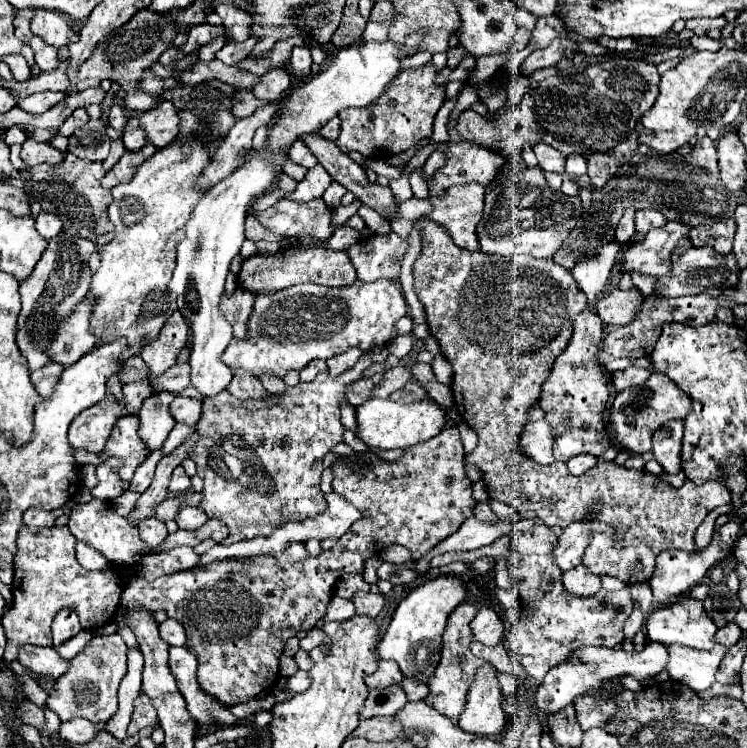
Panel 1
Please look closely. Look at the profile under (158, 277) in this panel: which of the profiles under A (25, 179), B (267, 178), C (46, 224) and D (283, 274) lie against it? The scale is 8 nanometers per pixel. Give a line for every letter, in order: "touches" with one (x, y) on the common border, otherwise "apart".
A: touches (107, 211)
B: touches (175, 252)
C: apart
D: apart

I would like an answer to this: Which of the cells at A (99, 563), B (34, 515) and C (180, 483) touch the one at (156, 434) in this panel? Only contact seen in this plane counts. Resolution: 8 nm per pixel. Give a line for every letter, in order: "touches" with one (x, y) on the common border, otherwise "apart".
A: apart
B: apart
C: apart

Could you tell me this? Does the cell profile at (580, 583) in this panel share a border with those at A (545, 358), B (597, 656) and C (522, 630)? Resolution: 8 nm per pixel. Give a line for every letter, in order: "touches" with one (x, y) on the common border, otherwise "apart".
A: touches (590, 571)
B: apart
C: touches (574, 594)

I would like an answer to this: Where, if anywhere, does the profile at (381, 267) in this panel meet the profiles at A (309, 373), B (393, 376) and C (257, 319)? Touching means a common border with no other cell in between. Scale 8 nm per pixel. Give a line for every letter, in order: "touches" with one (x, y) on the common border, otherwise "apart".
A: apart
B: apart
C: touches (376, 279)

